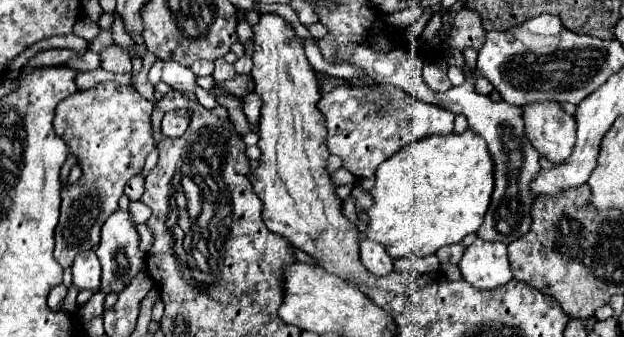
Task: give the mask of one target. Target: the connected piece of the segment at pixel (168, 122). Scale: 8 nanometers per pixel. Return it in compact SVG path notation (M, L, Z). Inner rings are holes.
M180 109L180 111L168 111L162 119L162 131L168 135L182 135L188 127L188 111Z

